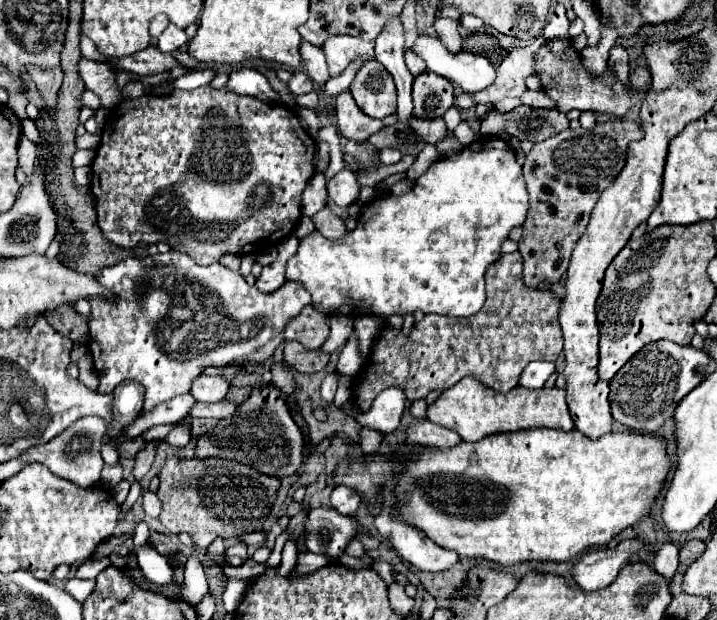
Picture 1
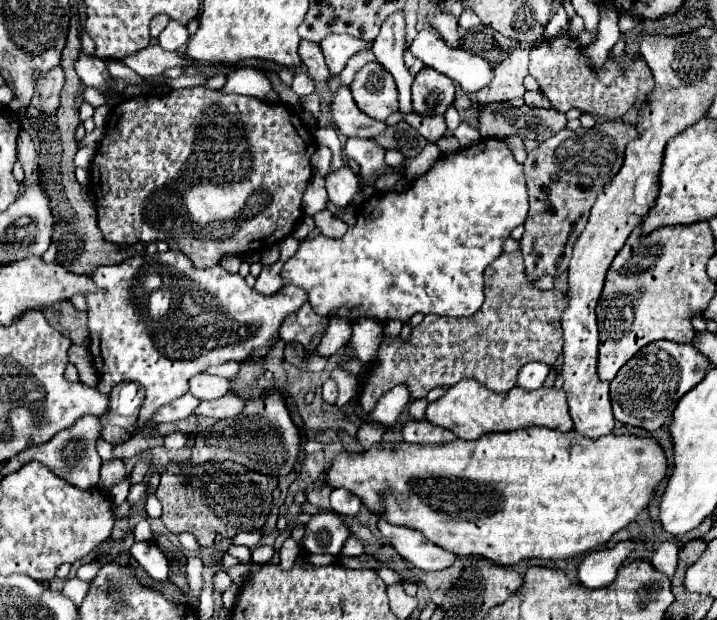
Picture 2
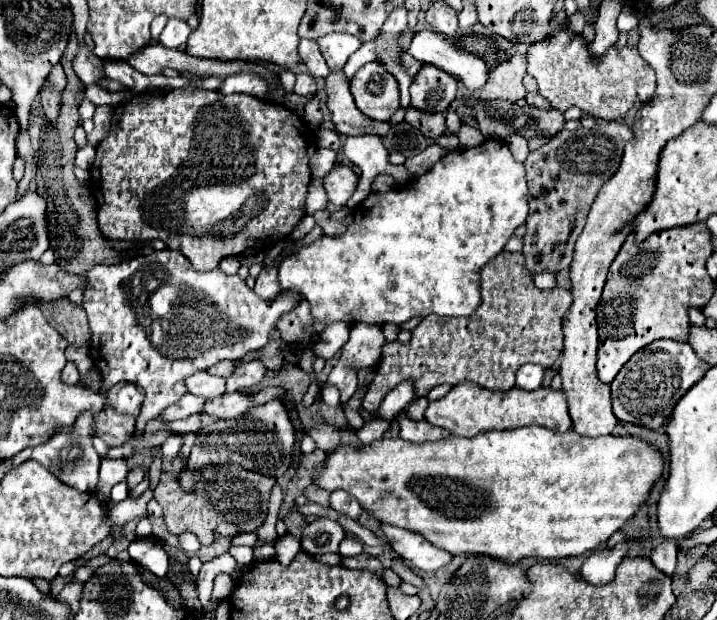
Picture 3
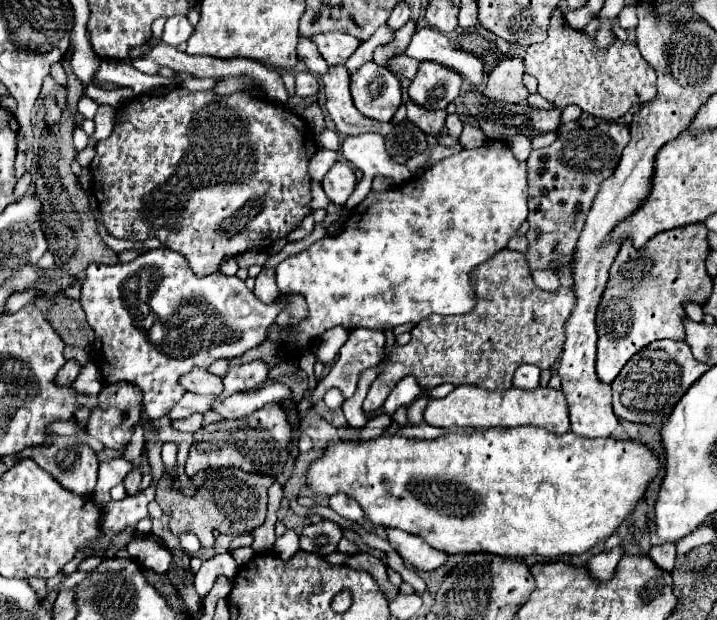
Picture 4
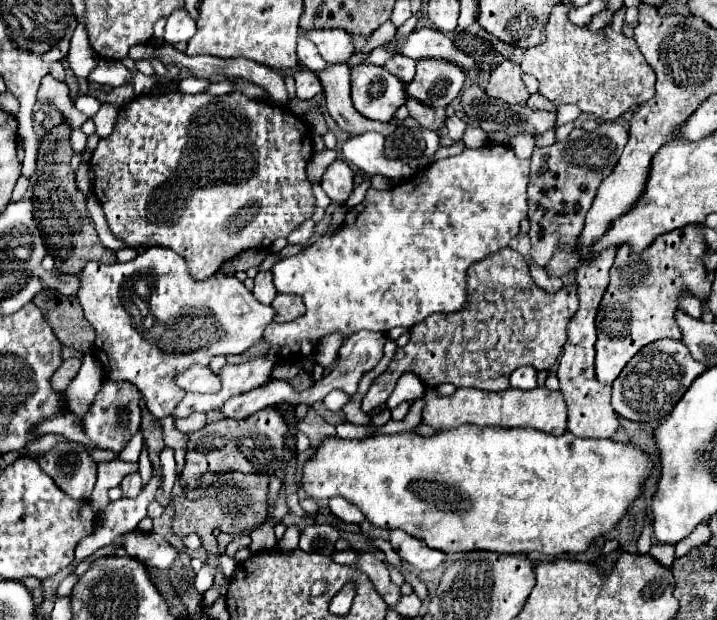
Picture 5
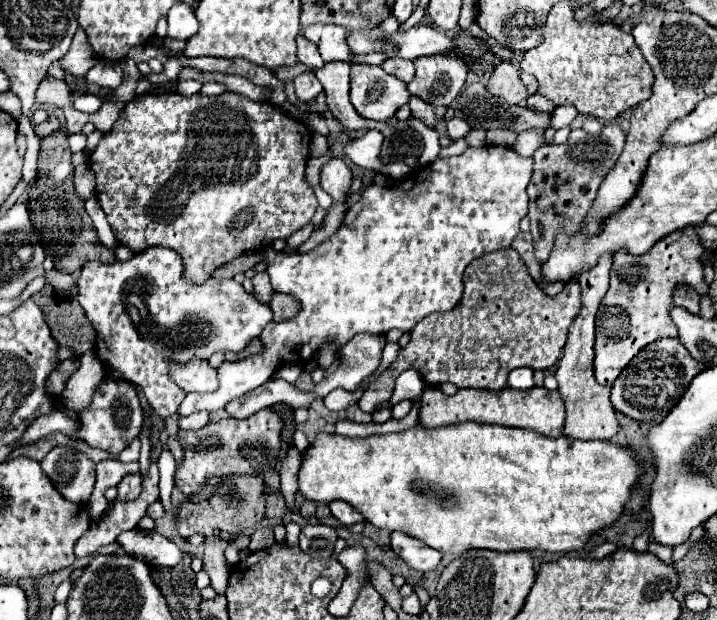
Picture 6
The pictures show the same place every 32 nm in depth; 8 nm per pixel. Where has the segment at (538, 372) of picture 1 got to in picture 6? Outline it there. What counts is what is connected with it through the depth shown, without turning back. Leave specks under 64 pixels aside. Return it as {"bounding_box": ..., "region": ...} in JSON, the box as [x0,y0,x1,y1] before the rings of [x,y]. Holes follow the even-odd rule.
{"bounding_box":[508,368,534,390],"region":[[[516,368],[508,376],[508,386],[518,390],[530,390],[534,386],[534,370],[532,368]]]}

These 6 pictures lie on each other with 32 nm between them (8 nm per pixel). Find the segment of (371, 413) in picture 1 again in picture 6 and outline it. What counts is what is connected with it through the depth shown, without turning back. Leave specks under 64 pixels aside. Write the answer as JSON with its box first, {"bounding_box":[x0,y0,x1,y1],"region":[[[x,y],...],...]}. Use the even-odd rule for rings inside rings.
{"bounding_box":[390,372,426,404],"region":[[[402,372],[396,380],[396,386],[394,386],[394,392],[392,392],[392,398],[390,398],[390,404],[398,404],[402,400],[418,400],[424,392],[426,384],[424,380],[420,380],[420,374],[418,372]]]}

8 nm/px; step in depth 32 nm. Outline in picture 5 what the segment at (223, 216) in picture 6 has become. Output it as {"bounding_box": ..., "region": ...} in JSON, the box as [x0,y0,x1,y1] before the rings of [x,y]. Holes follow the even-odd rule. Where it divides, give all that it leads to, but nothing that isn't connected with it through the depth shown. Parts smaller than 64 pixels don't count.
{"bounding_box":[90,92,314,280],"region":[[[168,92],[162,96],[150,96],[142,94],[130,100],[128,104],[122,106],[124,110],[120,112],[116,120],[116,128],[110,138],[102,138],[94,150],[94,156],[90,160],[90,168],[94,172],[94,186],[92,192],[98,198],[104,218],[108,222],[110,232],[132,244],[140,246],[146,242],[158,242],[164,248],[170,248],[184,256],[192,276],[198,280],[208,278],[220,270],[220,266],[232,258],[236,258],[244,250],[266,250],[276,238],[286,238],[292,230],[296,230],[304,220],[308,220],[314,212],[314,194],[312,194],[312,184],[306,178],[306,164],[314,154],[314,142],[312,142],[312,130],[306,126],[304,120],[300,120],[296,114],[292,114],[284,106],[276,106],[268,100],[250,100],[240,92],[232,92],[226,96],[212,96],[208,92],[198,92],[198,94],[180,94]]]}

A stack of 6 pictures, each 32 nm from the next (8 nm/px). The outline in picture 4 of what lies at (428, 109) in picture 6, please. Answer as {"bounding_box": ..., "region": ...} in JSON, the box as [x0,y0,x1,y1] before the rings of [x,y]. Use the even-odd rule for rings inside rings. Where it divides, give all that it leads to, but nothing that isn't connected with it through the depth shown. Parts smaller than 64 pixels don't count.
{"bounding_box":[406,104,446,136],"region":[[[406,104],[408,110],[408,120],[418,126],[424,134],[434,134],[438,136],[444,130],[444,120],[446,120],[446,110],[436,110],[436,112],[428,112],[424,108],[416,108],[414,104]]]}

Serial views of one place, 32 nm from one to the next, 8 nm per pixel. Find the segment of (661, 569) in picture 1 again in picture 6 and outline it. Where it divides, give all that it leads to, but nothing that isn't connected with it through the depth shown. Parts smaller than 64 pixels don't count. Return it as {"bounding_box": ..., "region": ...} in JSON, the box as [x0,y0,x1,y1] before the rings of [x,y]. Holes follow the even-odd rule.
{"bounding_box":[648,544,672,564],"region":[[[650,544],[650,550],[648,552],[652,552],[654,556],[658,556],[664,564],[672,564],[672,548],[668,548],[668,546],[660,546],[660,544]]]}

